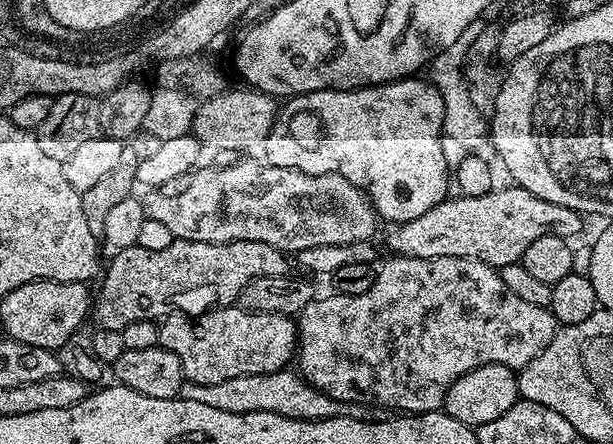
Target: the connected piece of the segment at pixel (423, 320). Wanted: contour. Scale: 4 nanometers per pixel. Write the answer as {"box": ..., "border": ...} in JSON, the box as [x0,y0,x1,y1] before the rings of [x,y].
{"box":[295,256,559,416],"border":[[[389,256],[389,259],[382,264],[381,270],[379,266],[371,288],[367,288],[367,292],[359,292],[359,296],[329,292],[326,298],[314,297],[313,301],[307,304],[307,308],[301,310],[296,324],[295,366],[301,378],[337,402],[366,404],[374,402],[378,407],[384,407],[386,411],[404,412],[409,416],[441,410],[444,407],[448,389],[465,373],[469,373],[481,365],[507,365],[510,369],[520,372],[528,362],[535,360],[535,356],[539,356],[539,352],[543,352],[543,348],[547,348],[547,344],[551,344],[551,340],[559,329],[557,318],[550,312],[548,306],[527,304],[527,300],[515,296],[515,292],[511,292],[507,288],[507,284],[503,284],[500,273],[494,267],[483,264],[474,258],[456,258],[455,256],[439,256],[438,258]]]}

